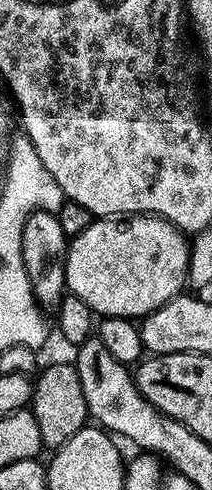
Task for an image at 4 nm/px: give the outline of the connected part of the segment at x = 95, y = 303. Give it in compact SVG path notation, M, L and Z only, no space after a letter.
M120 213L103 215L74 242L70 250L69 285L88 310L96 314L121 315L122 317L155 317L158 313L178 306L183 296L189 292L190 264L195 235L178 227L167 217L151 213Z

